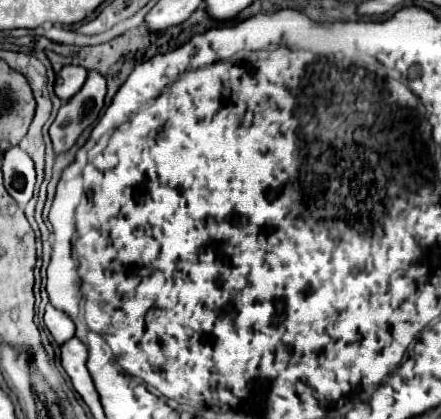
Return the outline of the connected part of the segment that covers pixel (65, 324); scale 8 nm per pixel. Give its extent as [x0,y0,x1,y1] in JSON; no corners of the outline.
[44,305,74,345]

